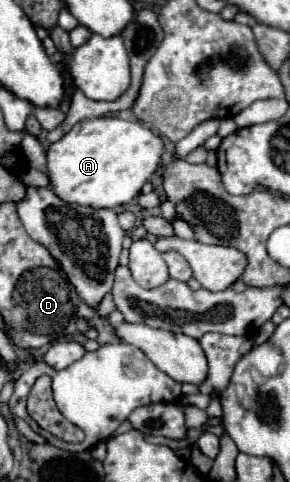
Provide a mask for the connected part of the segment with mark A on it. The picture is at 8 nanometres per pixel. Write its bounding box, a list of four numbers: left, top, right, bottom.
[47,117,163,209]

